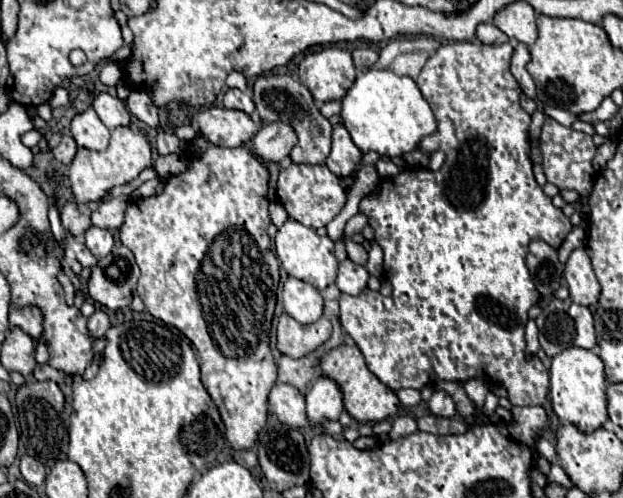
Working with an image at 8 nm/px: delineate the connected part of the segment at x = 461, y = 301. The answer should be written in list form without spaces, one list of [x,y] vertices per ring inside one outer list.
[[[461,41],[461,43],[447,43],[441,45],[437,49],[437,53],[433,57],[429,57],[429,61],[425,63],[423,71],[417,77],[417,85],[425,97],[425,101],[431,105],[435,117],[437,117],[437,133],[433,133],[433,137],[422,139],[419,144],[419,150],[422,152],[434,152],[441,150],[447,159],[443,163],[443,167],[439,171],[429,171],[429,169],[411,169],[405,171],[405,203],[389,203],[389,219],[379,219],[379,193],[389,193],[395,191],[395,195],[401,195],[401,173],[395,177],[383,177],[379,181],[379,187],[375,187],[375,191],[371,195],[367,195],[361,205],[359,205],[359,213],[367,215],[369,225],[373,225],[375,231],[375,241],[381,245],[383,253],[385,253],[385,273],[387,279],[393,287],[391,297],[383,297],[377,291],[361,291],[359,295],[341,295],[339,303],[341,303],[341,313],[339,313],[339,321],[343,325],[343,331],[347,335],[353,337],[353,341],[357,343],[357,347],[361,349],[367,367],[393,391],[403,389],[403,387],[413,387],[413,389],[421,389],[423,385],[433,383],[433,379],[445,379],[445,381],[467,381],[467,379],[483,379],[487,383],[499,383],[507,389],[507,399],[511,401],[511,405],[543,405],[547,401],[547,391],[549,391],[549,373],[545,369],[545,365],[541,363],[541,359],[537,355],[531,355],[531,359],[527,359],[527,343],[525,343],[525,325],[529,321],[527,311],[541,299],[541,295],[537,293],[531,277],[527,275],[527,267],[525,267],[525,255],[527,255],[527,245],[533,239],[541,239],[547,242],[555,249],[561,247],[563,239],[567,237],[567,233],[573,229],[571,221],[563,215],[561,209],[553,207],[551,199],[543,193],[543,189],[537,185],[533,171],[531,171],[531,159],[529,159],[529,151],[531,151],[531,143],[529,143],[529,113],[525,113],[519,105],[521,99],[521,89],[517,85],[517,81],[513,83],[513,75],[509,71],[509,61],[513,55],[513,47],[509,43],[493,47],[493,45],[485,45],[481,41]]]

